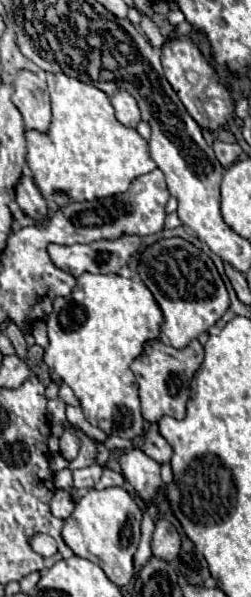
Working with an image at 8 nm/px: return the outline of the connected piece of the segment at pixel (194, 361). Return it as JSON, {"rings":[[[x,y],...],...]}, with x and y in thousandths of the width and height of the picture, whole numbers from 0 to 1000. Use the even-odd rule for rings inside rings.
{"rings":[[[641,568],[586,571],[562,595],[546,595],[522,608],[522,621],[554,642],[554,665],[570,678],[570,698],[594,709],[625,709],[649,695],[681,695],[697,702],[737,698],[737,675],[753,668],[753,642],[809,608],[809,578],[793,568],[769,568],[745,581],[697,585],[681,578],[641,575]]]}

